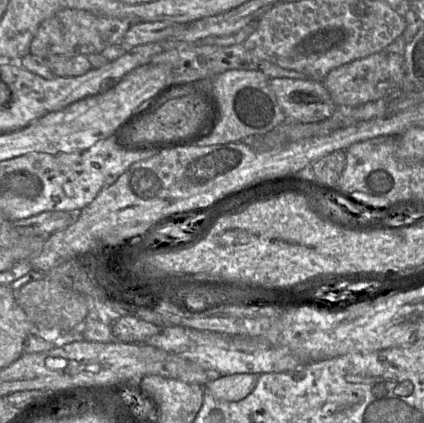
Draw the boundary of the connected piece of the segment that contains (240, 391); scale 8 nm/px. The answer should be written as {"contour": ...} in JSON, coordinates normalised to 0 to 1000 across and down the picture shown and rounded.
{"contour":[[[590,882],[524,887],[481,913],[495,929],[528,948],[559,950],[583,939],[601,917],[608,889]]]}

